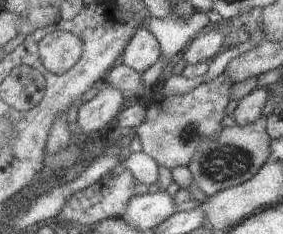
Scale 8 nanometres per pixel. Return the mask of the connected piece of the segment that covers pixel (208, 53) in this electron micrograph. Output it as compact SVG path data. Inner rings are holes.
M211 24L210 31L202 32L202 35L198 34L193 38L190 43L187 43L182 56L186 65L196 65L200 61L209 62L220 52L222 41L224 41L219 24Z

